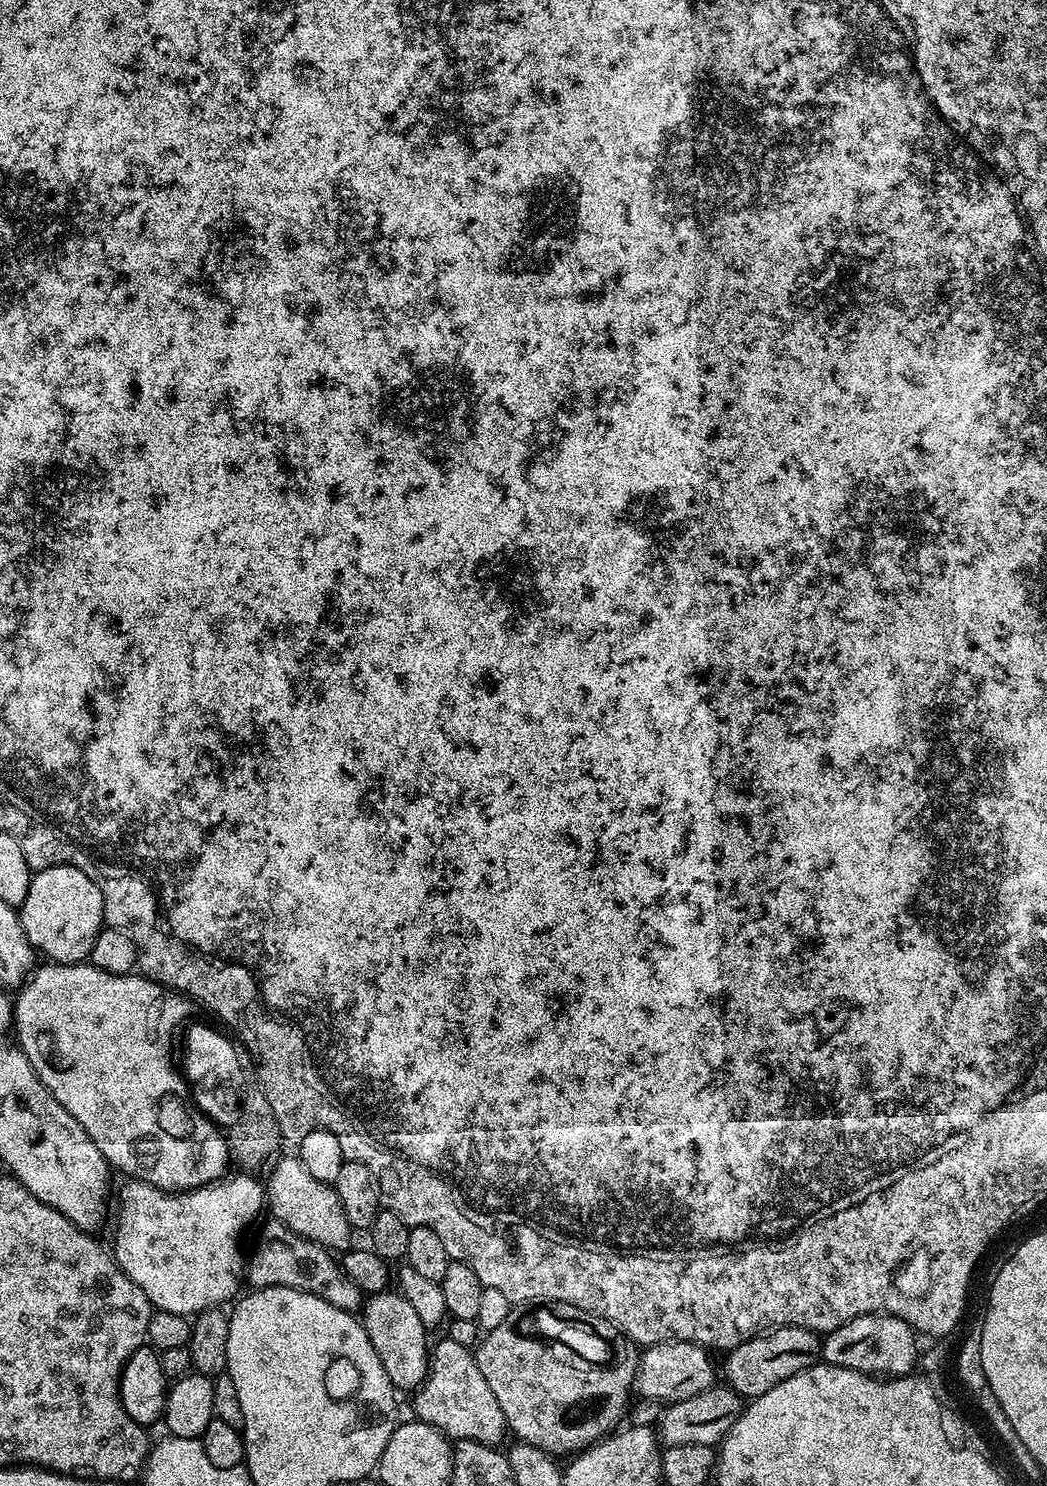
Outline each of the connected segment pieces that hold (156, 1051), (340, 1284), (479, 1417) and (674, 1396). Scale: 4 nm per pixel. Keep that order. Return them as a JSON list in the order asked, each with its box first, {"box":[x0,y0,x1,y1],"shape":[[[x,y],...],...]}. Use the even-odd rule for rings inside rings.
[{"box":[14,962,222,1192],"shape":[[[48,962],[45,965],[45,968],[37,967],[29,975],[26,983],[19,989],[20,997],[15,997],[14,1033],[16,1032],[17,1038],[20,1039],[18,1041],[20,1051],[26,1054],[30,1066],[34,1066],[46,1090],[50,1090],[50,1094],[54,1094],[56,1101],[80,1123],[82,1130],[90,1134],[94,1146],[102,1150],[102,1154],[115,1171],[117,1168],[118,1171],[125,1172],[125,1177],[141,1180],[142,1183],[160,1188],[163,1192],[191,1192],[193,1188],[201,1187],[200,1172],[212,1172],[216,1168],[216,1139],[222,1135],[222,1132],[193,1104],[188,1081],[184,1079],[182,1073],[172,1069],[172,1064],[168,1064],[170,1054],[168,1044],[174,1039],[175,1033],[172,1031],[175,1030],[176,1023],[188,1012],[189,1001],[185,993],[178,992],[174,988],[167,988],[159,980],[153,980],[143,974],[127,976],[110,974],[106,970],[95,968],[90,962],[79,964]]]},{"box":[246,1219,365,1314],"shape":[[[269,1219],[269,1224],[260,1232],[260,1241],[256,1244],[256,1253],[246,1260],[246,1280],[252,1283],[253,1289],[269,1288],[270,1286],[286,1286],[297,1288],[320,1296],[326,1302],[338,1306],[344,1312],[353,1314],[361,1311],[365,1303],[365,1293],[350,1279],[343,1267],[338,1263],[331,1251],[321,1244],[302,1238],[292,1232],[280,1220]]]},{"box":[415,1338,510,1446],"shape":[[[441,1338],[437,1344],[435,1341],[430,1352],[428,1379],[420,1385],[415,1396],[415,1419],[421,1424],[440,1429],[453,1441],[473,1440],[500,1446],[503,1445],[504,1435],[509,1435],[510,1429],[502,1414],[502,1406],[498,1406],[498,1398],[494,1398],[486,1378],[482,1378],[473,1349],[458,1342],[447,1338]]]},{"box":[634,1340,718,1405],"shape":[[[663,1340],[660,1344],[650,1344],[643,1349],[638,1359],[638,1369],[634,1377],[639,1395],[649,1396],[667,1405],[694,1398],[694,1394],[713,1387],[718,1380],[718,1368],[712,1365],[708,1357],[709,1349],[703,1344],[687,1340]],[[717,1376],[717,1380],[716,1380]],[[640,1388],[640,1391],[639,1391]]]}]

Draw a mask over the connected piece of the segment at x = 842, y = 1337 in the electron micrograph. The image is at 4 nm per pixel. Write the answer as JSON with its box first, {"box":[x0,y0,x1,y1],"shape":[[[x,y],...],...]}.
{"box":[822,1312,918,1378],"shape":[[[871,1312],[839,1324],[822,1340],[823,1363],[846,1366],[869,1374],[885,1374],[895,1378],[905,1376],[918,1364],[916,1350],[917,1333],[902,1318],[889,1316],[887,1312]]]}

